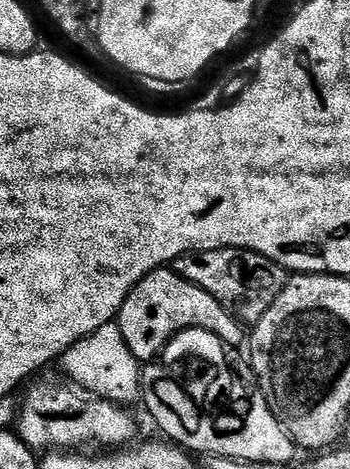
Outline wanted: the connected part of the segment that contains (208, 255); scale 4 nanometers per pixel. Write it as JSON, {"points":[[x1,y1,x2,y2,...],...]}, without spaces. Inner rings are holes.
{"points":[[217,249,216,251,200,251,199,253,185,253,172,262,174,272,178,273,188,283,196,283,228,315,246,327,253,327,256,322,276,303,276,295,284,291,288,280,288,270,283,265,277,265,272,259,268,259,259,253,253,253,251,249]]}

